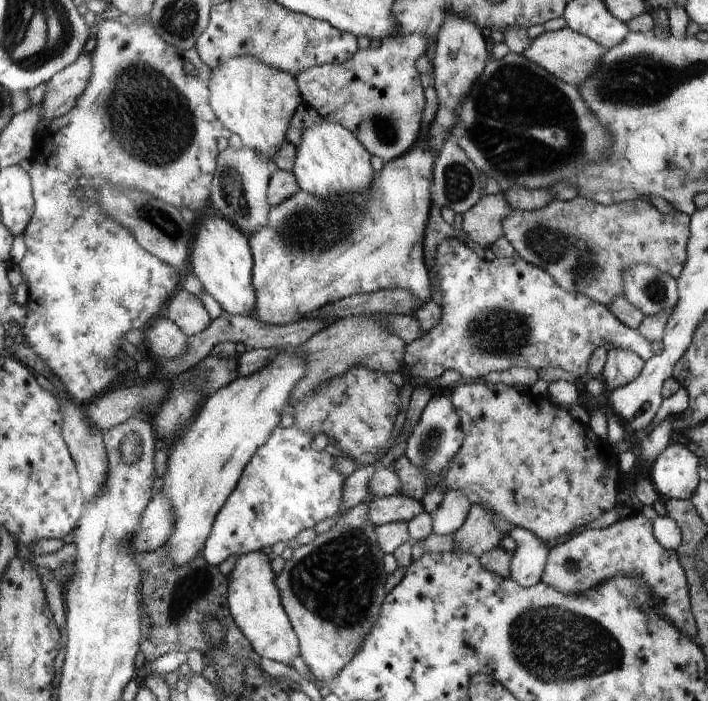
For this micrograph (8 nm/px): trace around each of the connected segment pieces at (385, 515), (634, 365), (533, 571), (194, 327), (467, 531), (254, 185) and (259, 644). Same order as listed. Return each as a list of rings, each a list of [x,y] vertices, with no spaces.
[[[404,495],[376,497],[370,504],[370,520],[376,526],[398,521],[408,522],[418,511],[424,511],[420,502]]]
[[[608,347],[607,360],[599,375],[610,388],[618,389],[644,372],[645,360],[633,350]]]
[[[517,526],[508,535],[514,538],[517,544],[511,552],[511,578],[523,587],[538,584],[544,574],[551,545],[521,526]]]
[[[179,290],[176,297],[169,302],[166,307],[166,316],[172,321],[177,323],[179,327],[187,336],[194,336],[198,333],[204,332],[212,322],[212,316],[206,310],[204,303],[198,298],[197,295],[191,295],[187,290]]]
[[[474,503],[464,524],[453,534],[455,550],[479,557],[501,546],[504,534],[492,522],[494,514],[492,509]]]
[[[246,146],[239,150],[231,147],[222,150],[217,158],[217,172],[212,182],[212,206],[218,214],[229,219],[244,234],[252,236],[268,222],[272,204],[268,200],[269,182],[272,178],[272,160],[264,153]]]
[[[261,551],[242,555],[227,578],[229,609],[237,625],[249,639],[250,646],[261,658],[292,666],[292,660],[301,654],[300,642],[289,615],[284,614],[282,610],[281,596],[278,596],[277,584],[274,584],[274,572],[270,568],[268,558]]]

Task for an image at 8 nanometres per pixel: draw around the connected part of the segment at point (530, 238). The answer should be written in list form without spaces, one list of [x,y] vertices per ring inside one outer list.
[[[574,197],[567,201],[550,199],[546,206],[531,211],[515,211],[512,209],[503,219],[504,236],[514,247],[516,254],[534,266],[549,271],[553,279],[570,293],[580,293],[604,306],[612,302],[612,298],[625,296],[625,270],[634,265],[652,265],[662,272],[677,279],[685,268],[688,256],[689,228],[691,215],[672,210],[668,214],[660,213],[654,205],[639,198],[605,207],[592,199]]]

